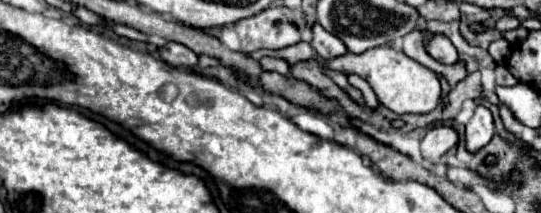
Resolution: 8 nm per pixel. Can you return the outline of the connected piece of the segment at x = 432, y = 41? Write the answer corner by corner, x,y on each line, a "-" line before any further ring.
430,35
426,39
426,49
440,63
446,63
446,65
458,63
458,53
450,43
450,39
446,39
444,35

